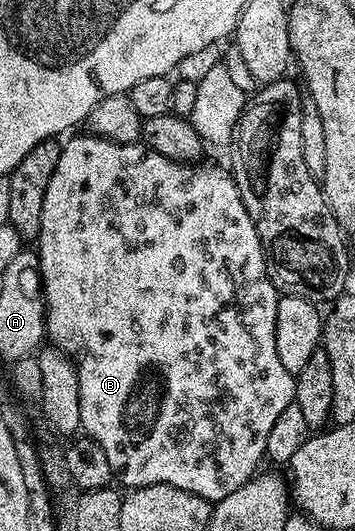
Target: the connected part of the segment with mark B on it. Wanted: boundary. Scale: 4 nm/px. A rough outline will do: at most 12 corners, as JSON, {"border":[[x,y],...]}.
{"border":[[70,136],[35,252],[81,429],[216,503],[294,404],[228,168]]}

